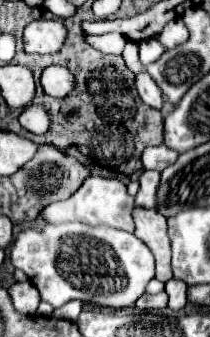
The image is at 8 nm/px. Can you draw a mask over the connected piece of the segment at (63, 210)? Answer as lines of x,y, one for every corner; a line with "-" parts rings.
91,175
85,179
85,183
81,185
81,189
77,189
75,195
71,195
65,201
57,201
45,207
41,211
41,217
47,223
57,223
57,225
65,221
79,221
85,225
107,225
107,227
115,227
121,231
133,231
135,229
133,217
131,217
133,205
135,205
135,199
127,193
127,187
123,181

